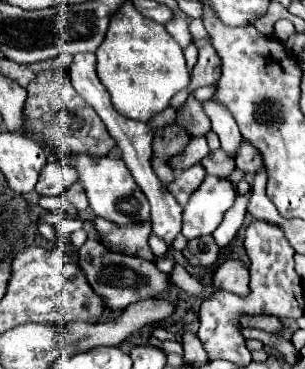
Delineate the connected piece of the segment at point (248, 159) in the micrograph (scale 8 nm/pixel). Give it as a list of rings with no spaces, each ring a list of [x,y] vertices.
[[[241,143],[241,151],[237,153],[235,159],[237,169],[241,169],[245,175],[255,175],[261,167],[263,167],[263,159],[259,155],[259,151],[255,147],[251,147],[249,143]]]

